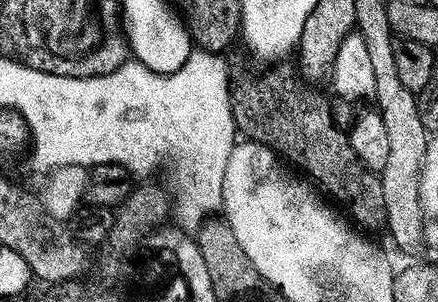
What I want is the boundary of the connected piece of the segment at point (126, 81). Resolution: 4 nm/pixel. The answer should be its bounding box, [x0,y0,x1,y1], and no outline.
[23,49,239,234]

